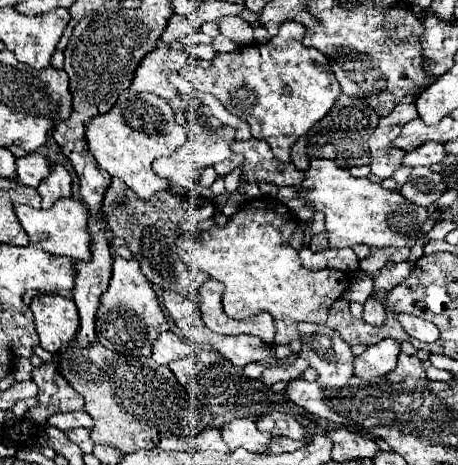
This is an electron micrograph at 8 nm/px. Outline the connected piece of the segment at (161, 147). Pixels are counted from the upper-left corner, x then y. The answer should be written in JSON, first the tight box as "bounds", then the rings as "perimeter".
{"bounds":[85,90,185,200],"perimeter":[[[127,90],[119,96],[113,110],[93,118],[85,130],[89,150],[97,158],[97,164],[111,176],[121,178],[139,198],[149,200],[159,190],[169,190],[171,182],[161,178],[153,170],[153,160],[169,156],[177,146],[185,142],[185,128],[175,122],[173,108],[155,94],[135,94]]]}

